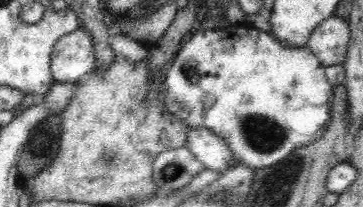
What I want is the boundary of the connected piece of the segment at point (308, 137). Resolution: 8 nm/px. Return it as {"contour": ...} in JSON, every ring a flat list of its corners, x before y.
{"contour":[[232,27,232,37,230,33,226,31,212,31,212,29,199,29,192,35,191,39,184,41,182,47,178,49,175,58,168,67,165,67,162,87,164,89,163,94,163,107,171,113,173,117,176,117,182,125,186,125,190,130,194,129,208,129,210,132,221,137,226,145,231,149,232,156,235,163,243,164,252,169,262,169,275,165,278,161,286,158,293,149,300,147,300,145,307,145,310,141,314,141,316,138,322,135,326,130,327,122,330,118,331,102,334,98,333,87,328,82,324,74,325,66,322,62,310,51,310,48,284,48,282,44,274,40,274,37,270,36,270,33,263,32,258,29,248,29,248,51,246,51,246,45,240,41,240,33,242,29,240,27]]}

